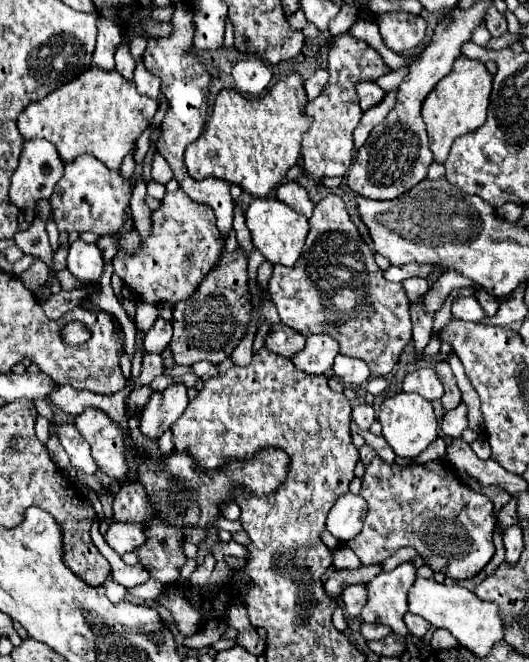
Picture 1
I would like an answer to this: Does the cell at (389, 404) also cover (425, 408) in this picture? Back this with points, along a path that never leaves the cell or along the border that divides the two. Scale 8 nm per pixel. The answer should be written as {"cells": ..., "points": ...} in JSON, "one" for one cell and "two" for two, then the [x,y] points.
{"cells":"one","points":[[425,412]]}

